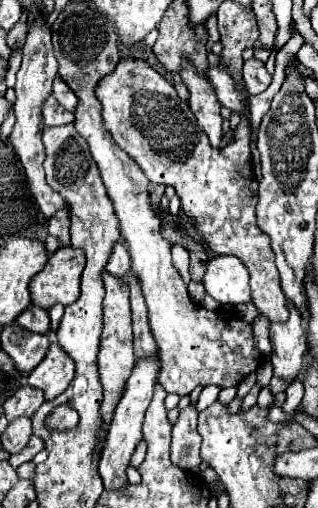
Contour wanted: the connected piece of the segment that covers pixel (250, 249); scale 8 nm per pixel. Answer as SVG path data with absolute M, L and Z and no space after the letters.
M129 56L121 58L117 62L117 68L109 76L103 76L99 80L95 88L95 96L103 106L103 122L105 122L105 128L109 128L109 132L113 134L113 140L141 166L141 170L153 184L167 184L177 190L177 194L181 196L183 212L193 218L193 224L197 226L197 232L205 238L207 246L217 254L233 254L247 266L251 276L253 304L259 310L259 314L269 318L271 324L273 322L283 324L285 320L289 320L287 298L281 290L279 272L275 266L275 256L269 244L269 236L265 236L257 228L257 220L255 220L257 180L253 174L249 142L233 142L223 150L211 148L207 136L199 130L191 108L181 106L181 100L175 88L167 82L163 74L153 70L153 66L147 60L137 60Z

